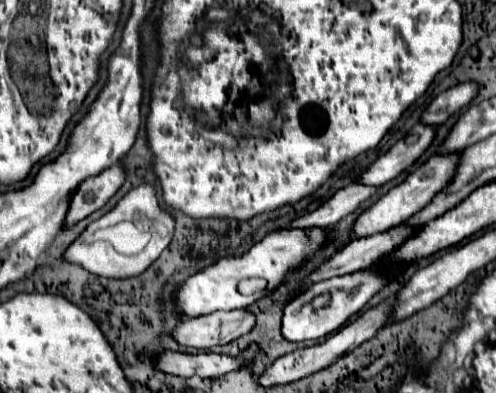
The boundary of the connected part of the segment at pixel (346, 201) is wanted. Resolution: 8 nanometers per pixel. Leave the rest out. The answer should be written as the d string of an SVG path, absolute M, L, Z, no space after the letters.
M362 183L338 189L320 209L316 209L310 215L304 215L296 219L290 227L324 227L324 225L336 225L346 215L354 213L360 203L374 197L378 187L368 187Z

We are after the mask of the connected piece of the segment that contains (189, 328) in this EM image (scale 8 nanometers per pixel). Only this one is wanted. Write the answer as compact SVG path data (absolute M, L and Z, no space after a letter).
M246 309L238 311L216 311L200 317L186 319L174 331L180 345L196 349L212 349L216 345L226 345L240 335L246 335L256 325L254 313Z

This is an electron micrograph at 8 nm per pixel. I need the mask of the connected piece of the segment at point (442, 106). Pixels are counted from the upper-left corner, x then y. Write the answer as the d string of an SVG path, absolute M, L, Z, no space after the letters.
M466 81L450 87L428 105L428 109L422 113L422 121L430 125L442 125L450 115L470 105L472 99L478 95L478 89L480 85L476 81Z

